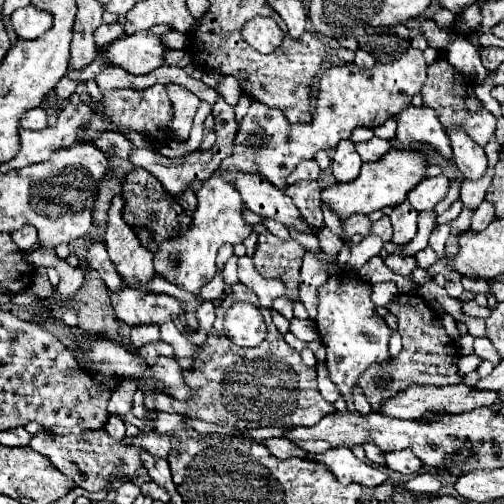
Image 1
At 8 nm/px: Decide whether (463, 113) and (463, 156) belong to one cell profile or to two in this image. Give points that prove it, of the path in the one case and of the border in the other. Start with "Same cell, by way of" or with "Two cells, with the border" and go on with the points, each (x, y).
Two cells, with the border (447, 129), (461, 127), (461, 129), (464, 129), (472, 137), (472, 140), (476, 144), (479, 144), (480, 146), (484, 147)

